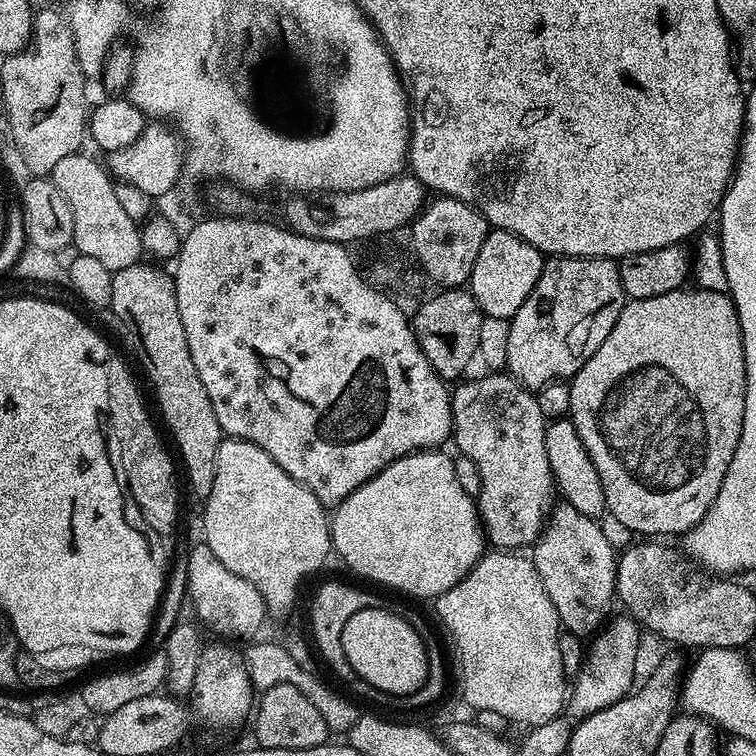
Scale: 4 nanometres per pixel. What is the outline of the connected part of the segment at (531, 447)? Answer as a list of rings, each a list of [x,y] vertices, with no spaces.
[[[507,371],[492,372],[477,380],[465,379],[451,389],[452,434],[456,440],[456,452],[470,458],[478,466],[478,478],[482,478],[482,490],[478,497],[480,522],[484,525],[487,543],[496,550],[524,550],[535,544],[552,515],[558,491],[552,477],[550,462],[546,456],[546,421],[536,401],[536,392],[525,388]]]

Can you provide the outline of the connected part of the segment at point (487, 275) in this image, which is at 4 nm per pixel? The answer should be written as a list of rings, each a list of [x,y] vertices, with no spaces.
[[[501,228],[489,231],[488,237],[482,242],[482,250],[478,250],[470,281],[472,297],[478,302],[485,317],[511,321],[518,306],[530,298],[530,290],[534,290],[542,274],[545,259],[545,253],[539,252],[534,245],[518,238],[513,232]]]

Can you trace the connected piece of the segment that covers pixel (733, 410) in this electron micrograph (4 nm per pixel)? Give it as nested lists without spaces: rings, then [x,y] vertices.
[[[681,290],[679,292],[671,292],[670,294],[658,294],[658,298],[642,298],[641,300],[628,300],[624,309],[618,314],[618,322],[614,322],[614,330],[610,330],[610,334],[606,334],[606,342],[602,342],[602,346],[598,346],[598,350],[594,350],[594,354],[590,354],[590,358],[582,366],[582,370],[578,370],[576,375],[570,380],[570,410],[568,416],[574,427],[577,428],[578,437],[582,440],[582,445],[586,448],[586,453],[590,456],[590,461],[594,464],[594,468],[601,478],[602,488],[605,491],[605,506],[607,515],[613,516],[618,523],[624,528],[629,528],[632,532],[641,532],[641,537],[656,538],[661,532],[664,536],[676,536],[688,532],[691,528],[696,528],[698,522],[702,522],[702,518],[710,506],[714,502],[714,498],[718,498],[718,490],[722,486],[722,478],[726,478],[726,470],[730,466],[730,458],[734,458],[734,450],[740,441],[742,434],[742,418],[744,417],[744,403],[746,402],[746,362],[744,361],[744,347],[742,346],[742,330],[738,322],[738,310],[734,306],[731,296],[723,292],[706,292],[703,290]]]

